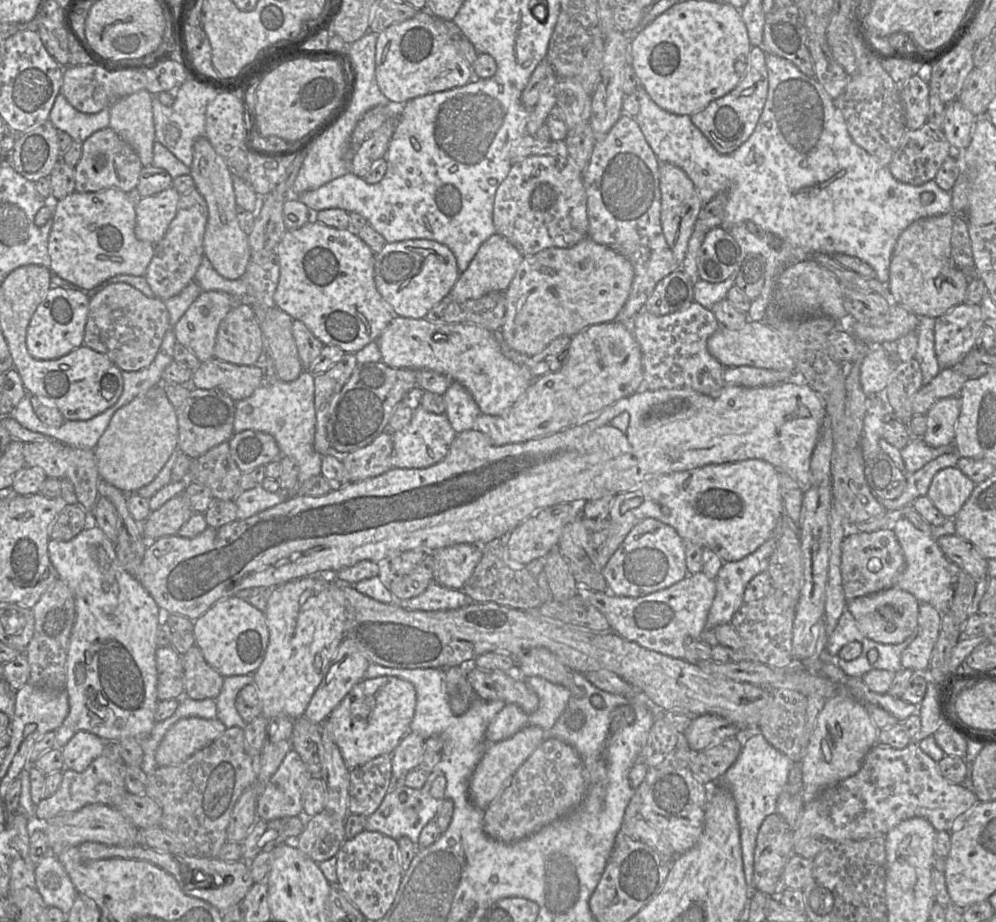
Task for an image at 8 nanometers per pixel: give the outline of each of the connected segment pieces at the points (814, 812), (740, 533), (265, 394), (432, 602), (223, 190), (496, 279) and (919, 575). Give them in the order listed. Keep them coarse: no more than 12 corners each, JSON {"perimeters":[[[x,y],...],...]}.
{"perimeters":[[[875,744],[804,805],[793,846],[937,832],[977,802],[918,744]],[[759,459],[652,476],[615,495],[600,570],[646,518],[724,562],[771,537],[778,473]],[[314,376],[265,381],[235,403],[234,433],[272,435],[300,483],[321,474]],[[435,582],[416,597],[392,604],[421,611],[454,610],[474,601]],[[205,136],[190,175],[208,206],[204,256],[226,279],[250,260],[232,174]],[[505,237],[482,243],[447,297],[505,291],[524,256]],[[902,515],[892,530],[905,558],[893,587],[948,612],[950,564],[937,539],[954,519],[924,533]]]}

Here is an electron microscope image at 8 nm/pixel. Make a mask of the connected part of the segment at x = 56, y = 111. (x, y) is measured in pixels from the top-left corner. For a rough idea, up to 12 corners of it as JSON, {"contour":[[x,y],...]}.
{"contour":[[59,93],[48,119],[83,143],[109,127],[109,108],[85,114]]}

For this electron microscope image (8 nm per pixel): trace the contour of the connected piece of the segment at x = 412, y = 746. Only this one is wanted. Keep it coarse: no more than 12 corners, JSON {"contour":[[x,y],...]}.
{"contour":[[408,732],[392,753],[392,776],[418,768],[426,740]]}

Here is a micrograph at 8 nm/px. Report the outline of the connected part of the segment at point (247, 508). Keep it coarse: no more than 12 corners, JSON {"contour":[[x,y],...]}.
{"contour":[[261,484],[239,491],[233,500],[244,520],[284,502],[287,493]]}

